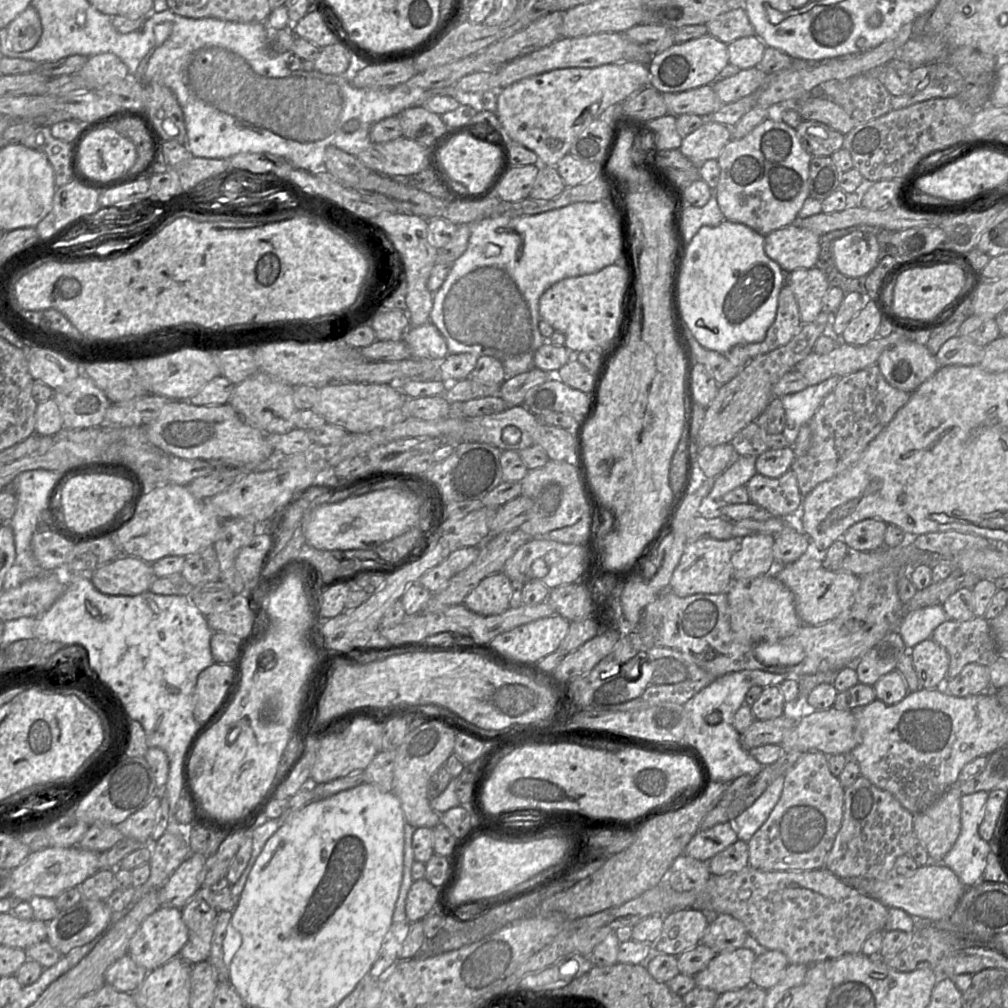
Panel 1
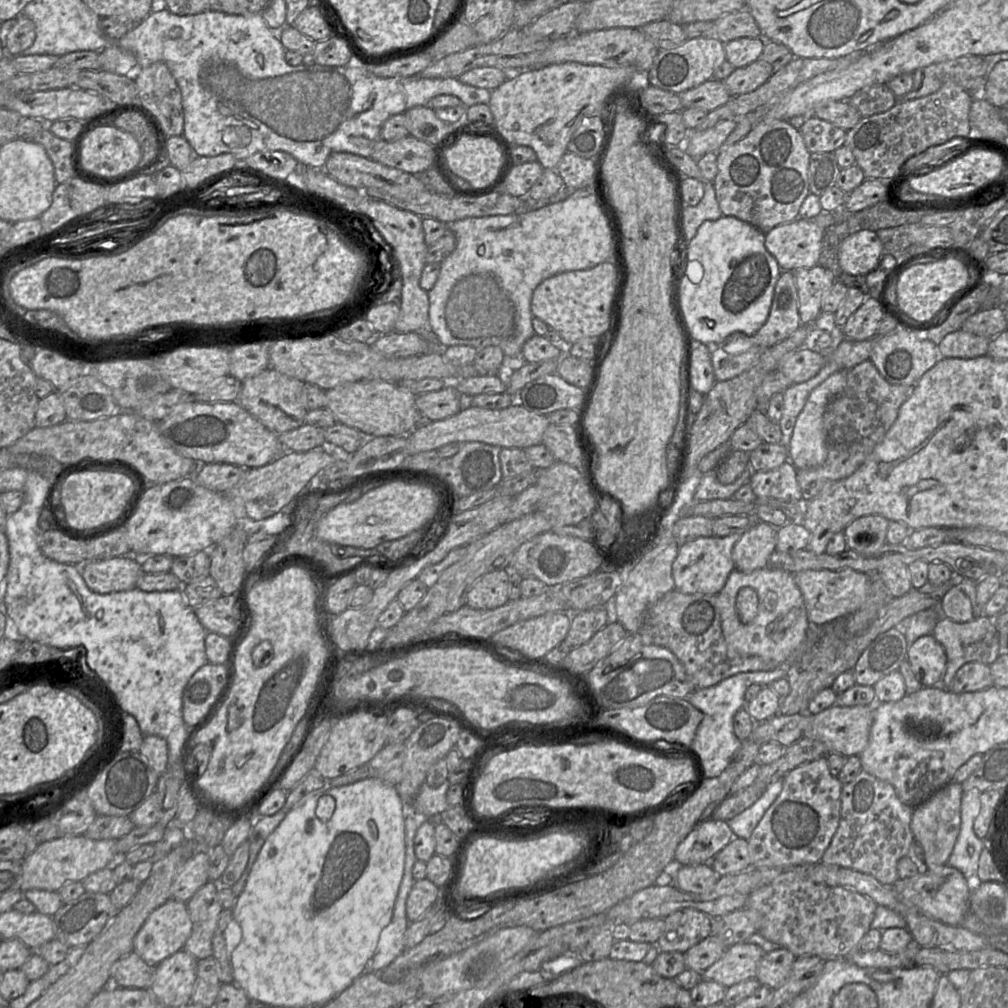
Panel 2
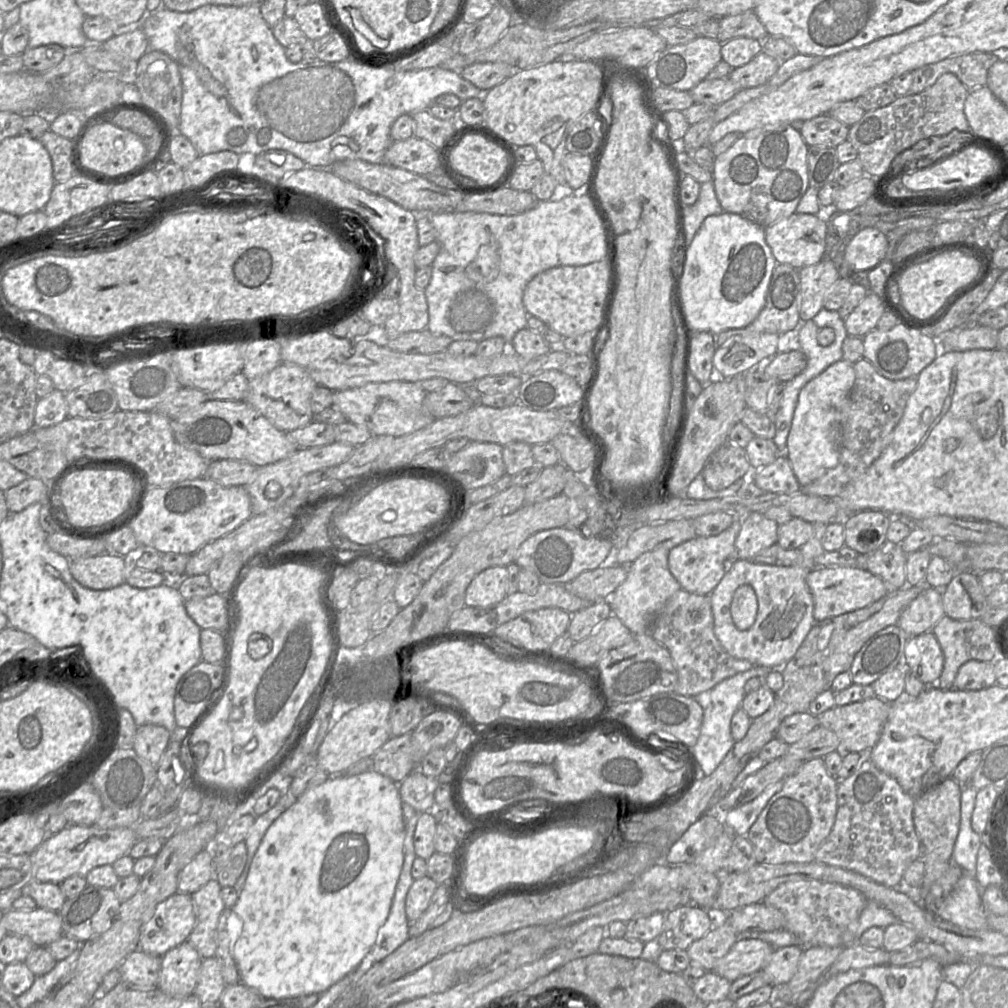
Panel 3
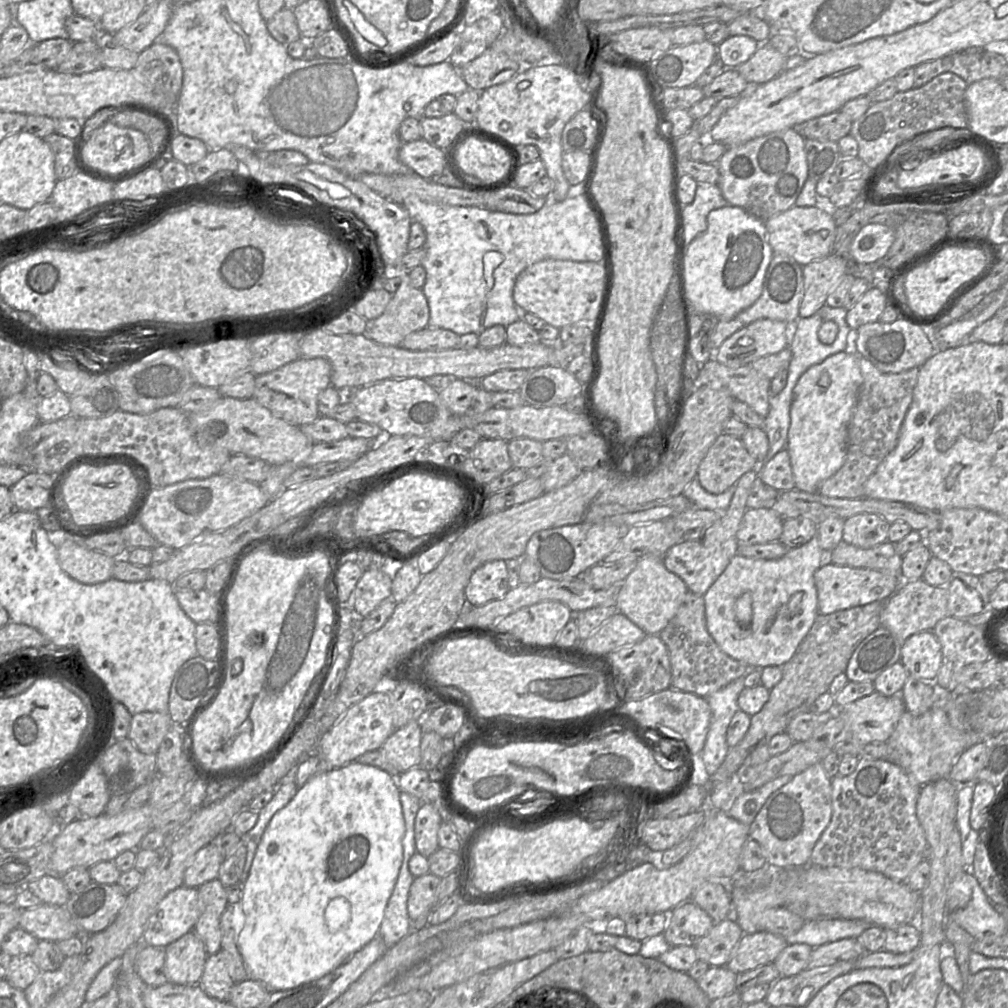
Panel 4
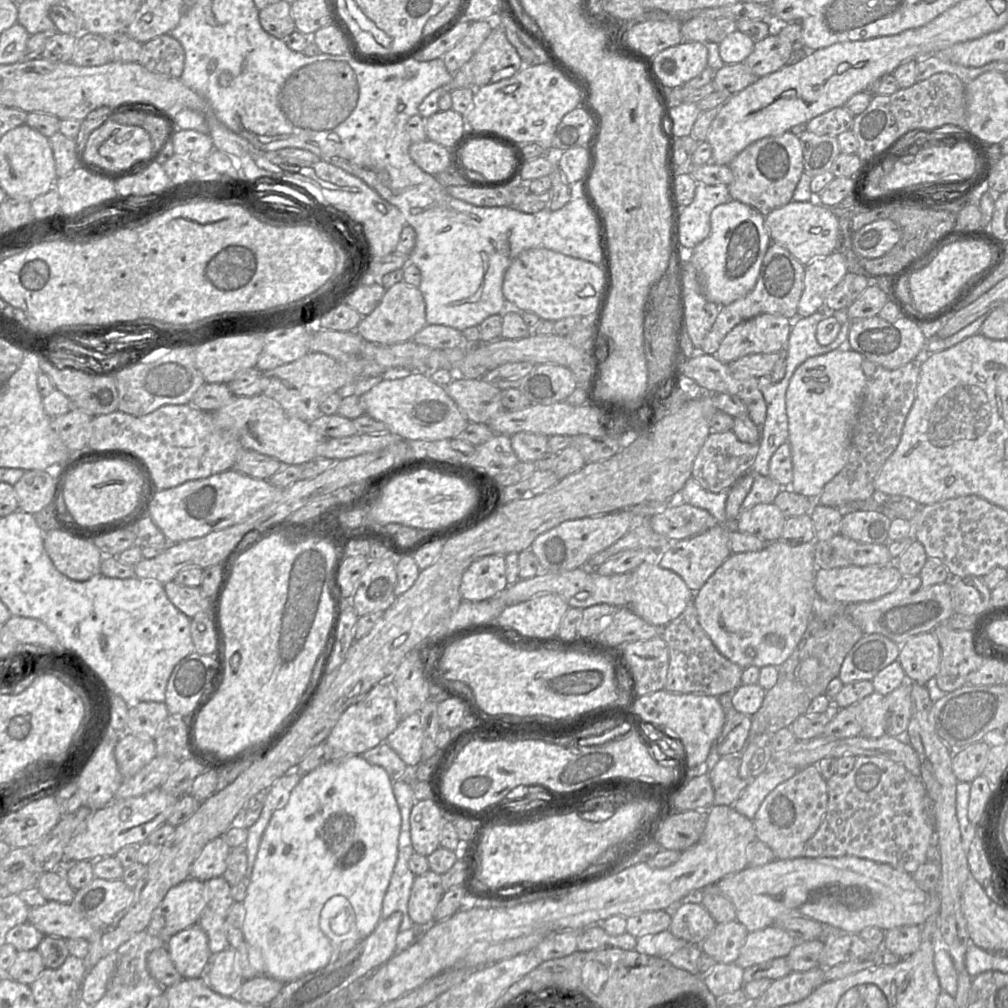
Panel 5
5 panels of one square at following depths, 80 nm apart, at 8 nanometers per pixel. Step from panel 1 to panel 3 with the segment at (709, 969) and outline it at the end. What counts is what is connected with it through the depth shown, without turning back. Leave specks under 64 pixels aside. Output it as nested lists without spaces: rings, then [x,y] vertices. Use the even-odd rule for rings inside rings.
[[[739,937],[728,953],[712,967],[713,972],[730,982],[763,969],[774,952],[766,941]]]

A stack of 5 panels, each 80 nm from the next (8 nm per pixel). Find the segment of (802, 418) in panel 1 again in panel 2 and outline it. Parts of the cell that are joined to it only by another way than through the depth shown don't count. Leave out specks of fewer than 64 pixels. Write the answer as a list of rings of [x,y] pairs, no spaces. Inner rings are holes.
[[[828,361],[811,379],[801,383],[793,383],[784,390],[784,408],[781,419],[778,423],[782,432],[780,444],[788,447],[796,419],[802,411],[811,391],[825,381],[830,375],[840,369],[842,368],[840,368],[840,366],[835,362]]]

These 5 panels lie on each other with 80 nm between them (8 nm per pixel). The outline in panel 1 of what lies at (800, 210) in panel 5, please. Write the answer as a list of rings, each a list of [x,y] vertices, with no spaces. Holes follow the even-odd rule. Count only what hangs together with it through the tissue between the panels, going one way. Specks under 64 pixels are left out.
[[[796,223],[785,226],[765,236],[765,252],[777,262],[784,273],[796,269],[809,269],[816,266],[821,251],[821,236],[798,226]]]

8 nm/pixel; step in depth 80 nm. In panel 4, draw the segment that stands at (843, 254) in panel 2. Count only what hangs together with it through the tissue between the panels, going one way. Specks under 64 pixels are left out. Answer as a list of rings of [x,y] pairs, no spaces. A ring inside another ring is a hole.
[[[870,223],[854,237],[850,254],[857,262],[874,264],[886,255],[894,240],[893,229],[883,224]]]

